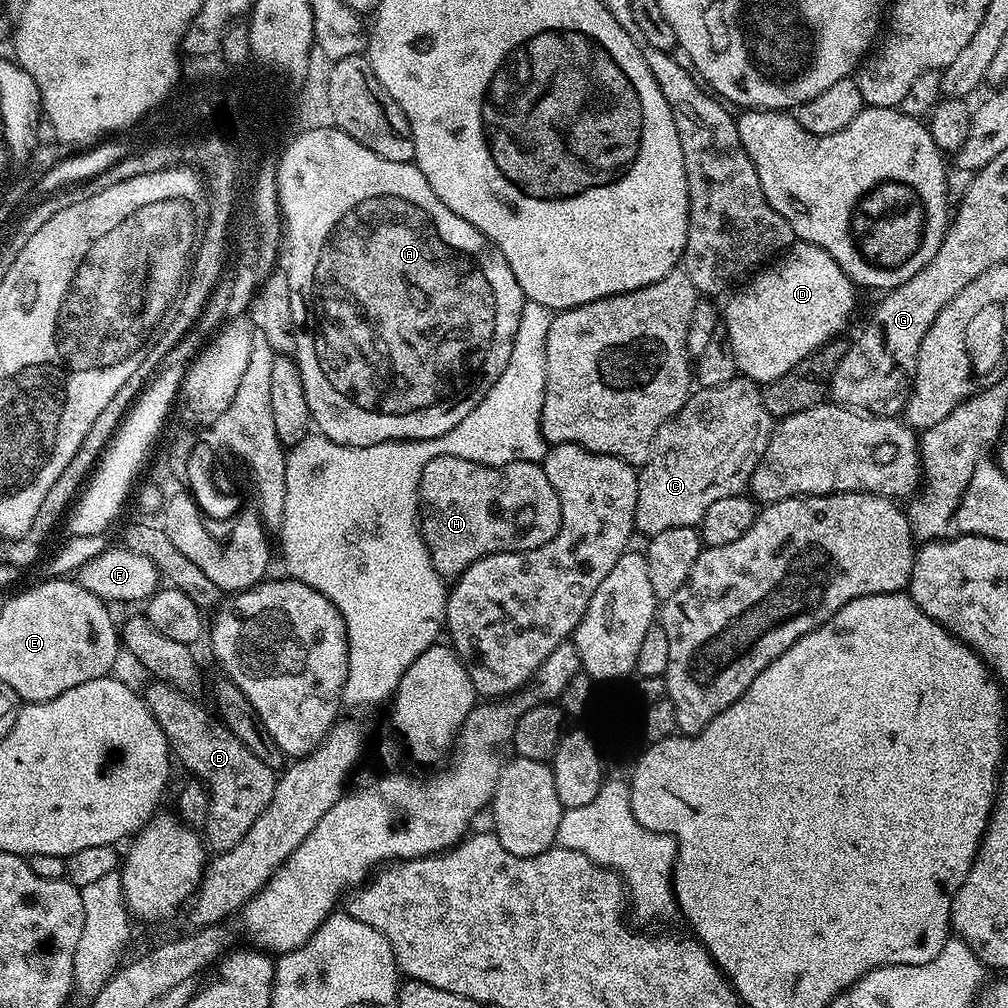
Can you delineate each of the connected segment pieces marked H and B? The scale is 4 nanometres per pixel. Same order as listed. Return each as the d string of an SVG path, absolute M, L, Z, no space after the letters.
M443 456L426 462L420 479L420 537L426 542L434 570L445 578L461 576L474 562L483 556L499 552L529 552L541 548L554 534L558 534L562 522L562 506L550 478L537 462L515 460L500 468L470 462L466 458Z
M153 679L150 683L152 684L142 688L144 702L154 714L160 729L166 734L169 749L179 763L180 760L184 763L185 770L193 772L191 775L208 789L208 813L202 829L202 836L207 847L213 853L234 850L234 846L238 846L238 842L242 842L242 838L246 838L246 830L250 830L250 826L254 826L254 822L258 822L258 818L262 814L262 810L266 810L270 798L274 798L277 773L270 766L266 766L266 762L254 758L254 754L250 754L250 750L246 750L246 746L242 746L242 742L238 742L235 734L222 721L209 709L208 713L199 704L199 699L180 692L165 680Z

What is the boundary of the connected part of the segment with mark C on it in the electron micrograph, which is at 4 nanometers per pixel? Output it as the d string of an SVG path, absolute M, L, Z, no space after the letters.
M738 374L730 382L713 388L697 387L682 410L660 427L652 443L650 458L639 469L636 532L651 538L662 534L662 530L674 530L674 526L696 528L718 498L741 495L749 487L773 427L774 417L766 410L761 385L747 376Z

